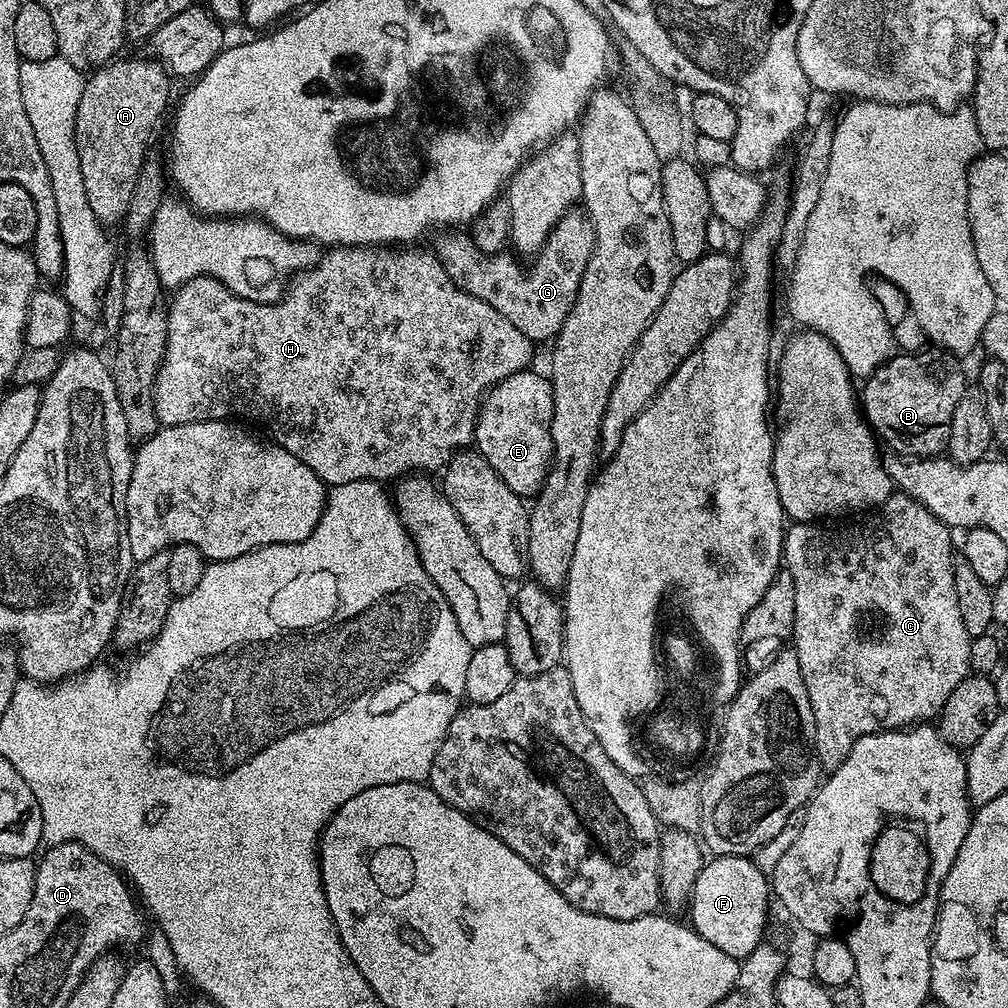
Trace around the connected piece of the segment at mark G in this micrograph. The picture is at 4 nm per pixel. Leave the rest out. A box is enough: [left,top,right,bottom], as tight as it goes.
[434,210,596,342]

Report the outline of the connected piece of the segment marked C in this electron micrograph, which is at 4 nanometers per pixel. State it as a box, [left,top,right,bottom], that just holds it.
[782,494,970,773]

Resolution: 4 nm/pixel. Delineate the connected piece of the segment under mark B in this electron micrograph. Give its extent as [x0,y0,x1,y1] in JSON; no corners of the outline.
[862,346,966,458]

